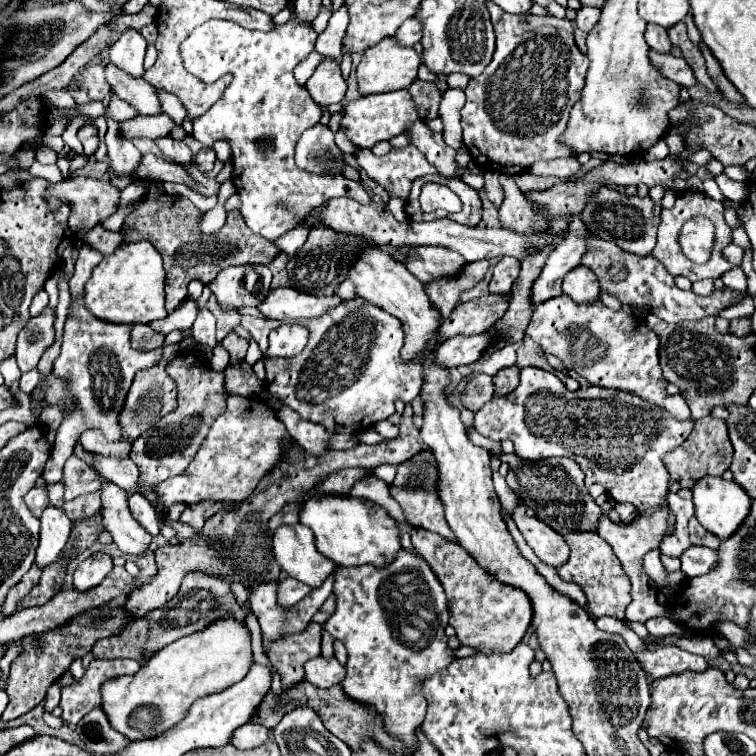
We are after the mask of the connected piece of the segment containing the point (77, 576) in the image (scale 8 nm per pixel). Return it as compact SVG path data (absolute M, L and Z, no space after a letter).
M98 552L90 558L86 558L82 564L78 564L74 576L72 576L72 586L74 590L82 592L88 588L94 588L96 584L102 582L102 578L108 576L108 572L112 570L112 556Z

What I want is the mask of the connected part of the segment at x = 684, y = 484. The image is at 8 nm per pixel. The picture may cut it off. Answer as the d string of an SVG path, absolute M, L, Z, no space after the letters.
M712 416L696 420L688 440L680 448L664 454L664 466L670 472L670 492L692 488L692 484L696 484L696 480L702 480L704 476L722 476L730 468L732 452L734 450L728 438L728 426L724 420L716 420Z

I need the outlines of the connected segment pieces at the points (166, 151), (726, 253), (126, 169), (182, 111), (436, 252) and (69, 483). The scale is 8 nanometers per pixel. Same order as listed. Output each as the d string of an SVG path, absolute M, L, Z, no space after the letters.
M158 138L156 146L162 150L162 156L176 162L176 164L188 164L192 158L190 148L182 142L182 140L174 140L174 138Z
M728 244L728 246L722 250L722 256L724 256L724 258L730 262L730 264L740 266L742 256L744 256L744 250L742 250L740 246L736 246L736 244Z
M104 114L104 118L106 118L106 124L108 124L104 142L108 146L108 158L110 158L112 170L118 176L132 178L130 172L140 164L140 152L138 152L138 148L130 140L122 138L120 124L110 114Z
M162 90L158 92L158 98L160 98L160 102L162 102L164 114L168 114L176 126L182 126L182 122L184 122L184 118L186 118L186 108L182 106L182 102L180 102L174 94L162 92Z
M414 246L406 260L406 268L424 284L446 276L458 276L464 264L466 260L458 252L436 246Z
M70 456L64 465L64 486L66 486L66 498L76 498L82 492L94 492L100 488L100 478L94 468L90 468L84 460L78 460L78 456Z

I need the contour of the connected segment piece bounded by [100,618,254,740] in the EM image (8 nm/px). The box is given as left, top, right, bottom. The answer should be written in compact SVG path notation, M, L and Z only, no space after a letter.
M234 618L218 620L202 632L180 638L156 654L132 676L106 680L102 690L102 710L110 726L128 740L144 740L176 726L190 704L202 696L224 690L246 676L252 666L250 630Z

